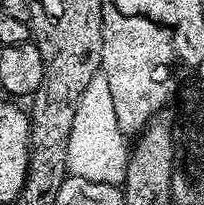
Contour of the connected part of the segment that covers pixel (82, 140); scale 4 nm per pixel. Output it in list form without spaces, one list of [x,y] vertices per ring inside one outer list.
[[[102,72],[94,74],[77,104],[77,116],[73,116],[73,132],[69,132],[67,153],[68,171],[85,180],[97,180],[122,187],[126,180],[128,155],[129,138],[117,124],[117,112],[113,109],[109,80],[105,80]]]

